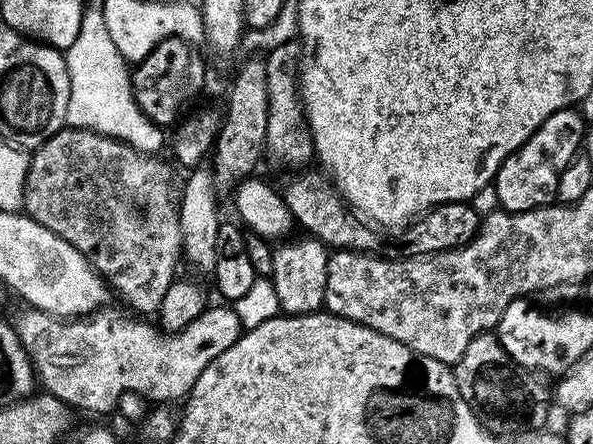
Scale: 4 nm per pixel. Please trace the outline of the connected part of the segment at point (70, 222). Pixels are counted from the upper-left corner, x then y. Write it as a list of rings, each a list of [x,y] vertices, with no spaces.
[[[64,126],[54,137],[50,137],[42,146],[31,152],[28,160],[28,172],[26,173],[26,185],[24,186],[23,210],[38,225],[46,225],[50,233],[58,233],[62,241],[70,241],[74,249],[78,249],[88,258],[88,264],[93,267],[113,292],[116,291],[133,307],[141,316],[148,317],[148,314],[159,312],[162,299],[166,297],[166,289],[177,278],[176,266],[182,263],[182,229],[180,228],[180,205],[178,202],[178,187],[172,184],[172,171],[155,154],[147,151],[139,151],[129,143],[123,143],[121,139],[111,139],[109,135],[103,135],[90,129],[81,127]]]

